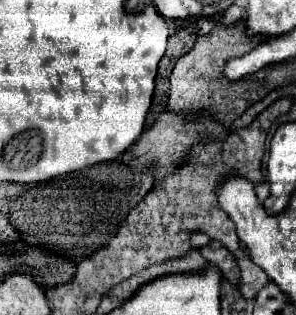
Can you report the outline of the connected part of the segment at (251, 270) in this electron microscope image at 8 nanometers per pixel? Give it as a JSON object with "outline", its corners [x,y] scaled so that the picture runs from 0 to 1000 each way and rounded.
{"outline":[[[821,800],[794,806],[807,819],[807,851],[814,851],[814,902],[807,902],[807,921],[828,946],[861,946],[868,927],[909,902],[909,876],[895,876],[895,863],[855,838],[841,825],[841,813],[828,813]]]}

